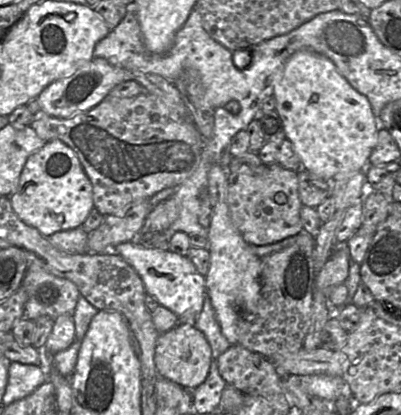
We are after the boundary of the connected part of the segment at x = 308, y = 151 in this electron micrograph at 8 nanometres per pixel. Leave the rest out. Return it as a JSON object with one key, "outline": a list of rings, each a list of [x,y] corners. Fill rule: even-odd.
{"outline":[[[299,50],[287,60],[282,79],[273,91],[278,112],[288,139],[298,155],[301,168],[326,181],[339,173],[362,171],[377,143],[381,128],[368,99],[356,91],[326,56],[311,50]]]}

